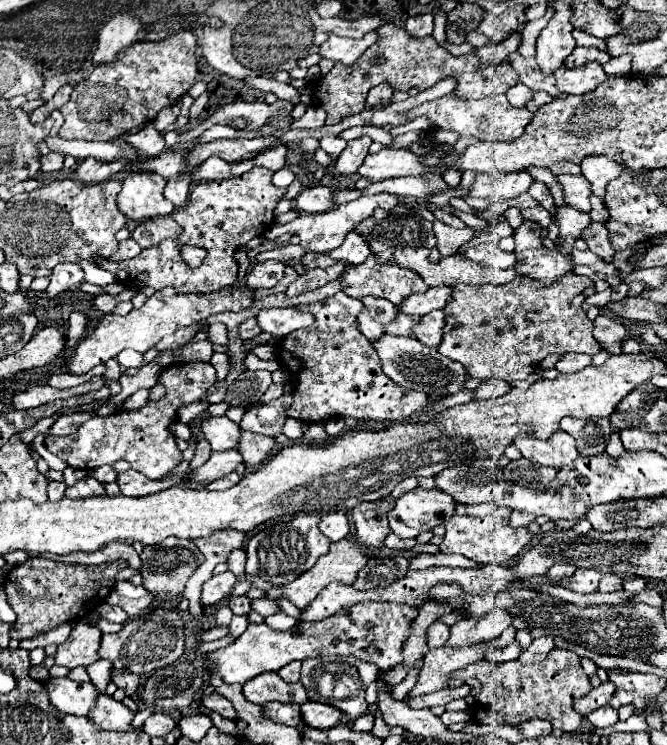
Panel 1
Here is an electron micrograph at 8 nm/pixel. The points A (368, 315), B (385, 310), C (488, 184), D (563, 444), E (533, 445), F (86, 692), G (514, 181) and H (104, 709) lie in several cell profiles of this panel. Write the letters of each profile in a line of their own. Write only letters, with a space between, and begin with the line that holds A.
A B
C G
D E
F
H

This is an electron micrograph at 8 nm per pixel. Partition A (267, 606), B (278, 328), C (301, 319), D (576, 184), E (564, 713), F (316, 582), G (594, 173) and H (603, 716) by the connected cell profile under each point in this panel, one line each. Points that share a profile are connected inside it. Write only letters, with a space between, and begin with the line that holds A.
A
B C
D
E
F
G
H

